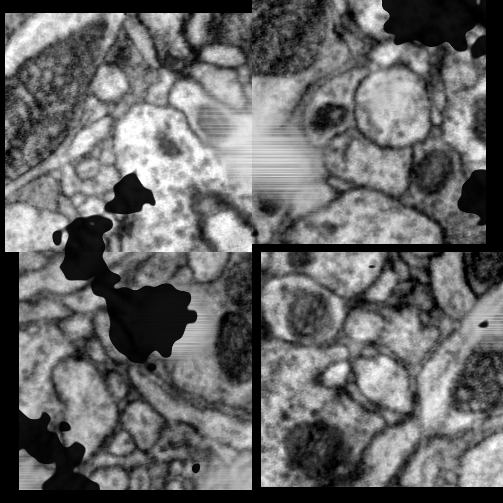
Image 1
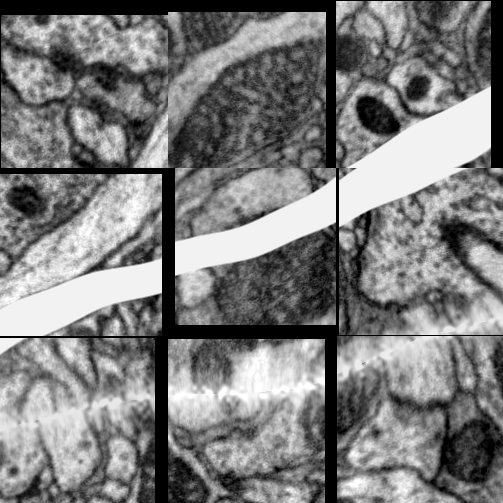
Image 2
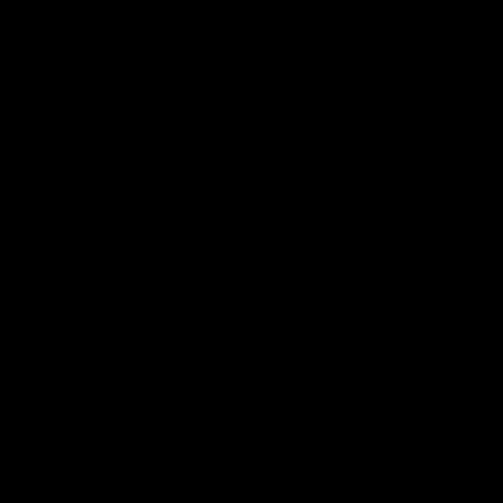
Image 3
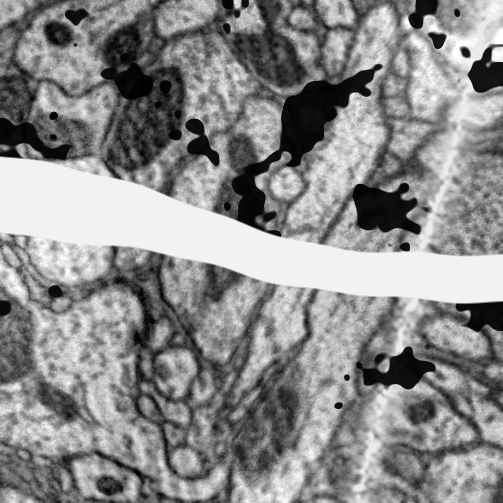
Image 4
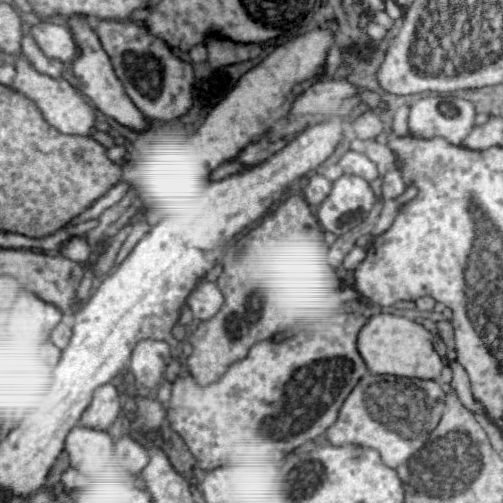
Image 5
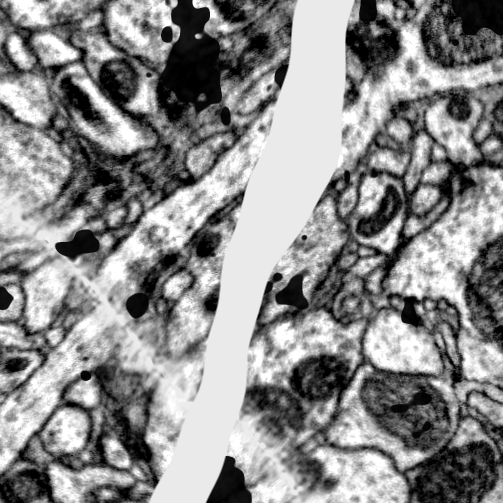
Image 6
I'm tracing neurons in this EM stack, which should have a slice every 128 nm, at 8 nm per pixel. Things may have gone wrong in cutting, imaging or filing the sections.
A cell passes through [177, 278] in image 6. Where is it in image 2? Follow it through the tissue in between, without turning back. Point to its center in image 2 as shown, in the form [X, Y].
[196, 284]

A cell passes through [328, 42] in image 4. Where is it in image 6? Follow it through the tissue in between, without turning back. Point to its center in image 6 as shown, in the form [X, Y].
[87, 392]

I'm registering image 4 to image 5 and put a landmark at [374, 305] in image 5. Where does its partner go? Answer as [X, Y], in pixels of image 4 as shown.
[112, 285]

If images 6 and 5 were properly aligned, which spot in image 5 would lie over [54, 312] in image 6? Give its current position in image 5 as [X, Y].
[51, 309]

